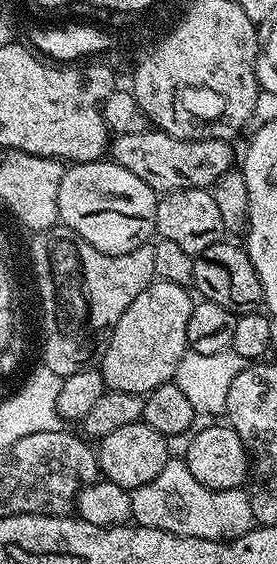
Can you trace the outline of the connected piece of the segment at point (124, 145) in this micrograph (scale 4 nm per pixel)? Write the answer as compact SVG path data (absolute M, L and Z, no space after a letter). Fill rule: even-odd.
M146 129L139 133L118 135L111 143L111 159L123 169L135 173L147 186L158 193L177 191L181 187L212 188L228 172L234 170L232 142L223 139L180 139L160 129Z

